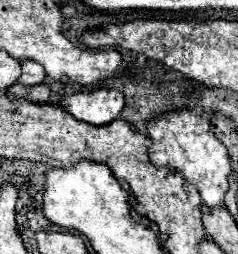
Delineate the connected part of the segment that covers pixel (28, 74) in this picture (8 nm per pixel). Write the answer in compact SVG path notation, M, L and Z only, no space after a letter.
M26 61L26 63L22 63L22 75L20 75L18 83L22 83L22 85L38 85L38 83L44 81L44 77L46 77L46 73L44 73L42 65Z

